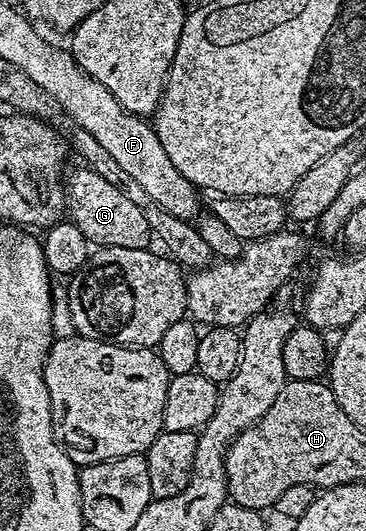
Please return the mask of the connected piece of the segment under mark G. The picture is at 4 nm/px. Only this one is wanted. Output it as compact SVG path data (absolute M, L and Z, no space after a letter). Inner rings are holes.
M81 166L65 177L69 223L75 224L91 245L111 248L124 246L128 250L147 247L152 240L148 218L112 182L100 178L89 166Z

